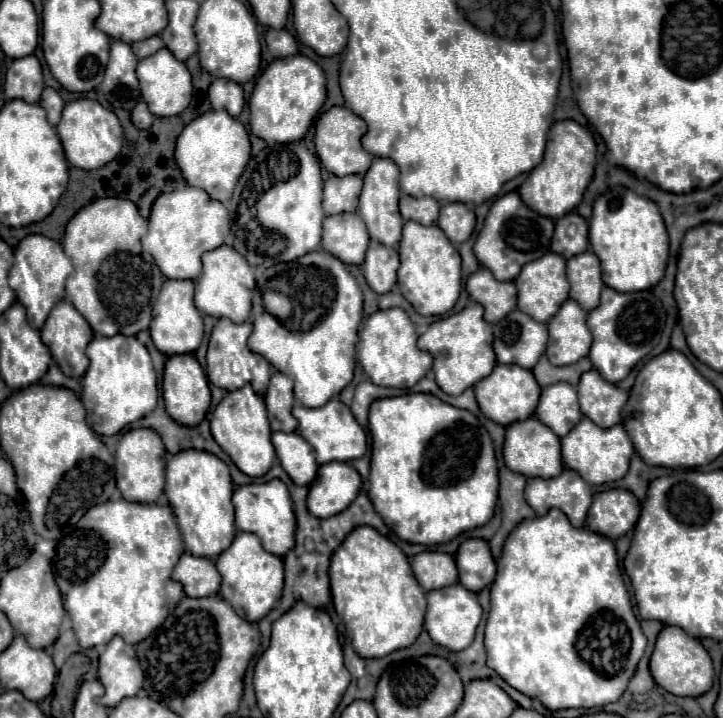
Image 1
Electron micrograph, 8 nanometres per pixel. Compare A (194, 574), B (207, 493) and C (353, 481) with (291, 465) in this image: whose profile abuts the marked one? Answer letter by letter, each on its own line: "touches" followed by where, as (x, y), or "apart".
A: apart
B: apart
C: touches (315, 477)

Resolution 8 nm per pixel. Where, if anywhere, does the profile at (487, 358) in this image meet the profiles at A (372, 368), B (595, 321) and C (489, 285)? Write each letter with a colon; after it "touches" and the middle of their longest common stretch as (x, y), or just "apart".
A: touches (424, 351)
B: apart
C: touches (483, 310)

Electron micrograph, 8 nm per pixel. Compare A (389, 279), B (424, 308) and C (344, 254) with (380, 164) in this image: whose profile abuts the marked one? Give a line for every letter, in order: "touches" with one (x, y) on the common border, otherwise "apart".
A: touches (382, 244)
B: touches (401, 234)
C: touches (365, 225)

